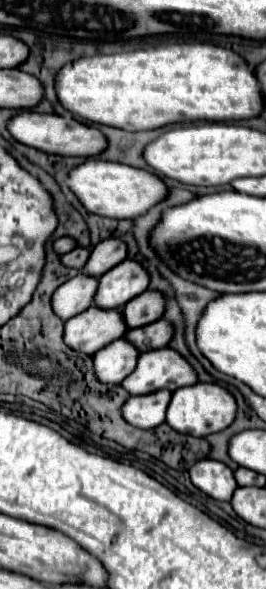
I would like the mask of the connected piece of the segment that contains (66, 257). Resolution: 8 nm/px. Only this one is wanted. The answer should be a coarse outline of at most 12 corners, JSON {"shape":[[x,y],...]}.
{"shape":[[76,246],[62,254],[60,262],[68,268],[80,268],[88,260],[90,252]]}

